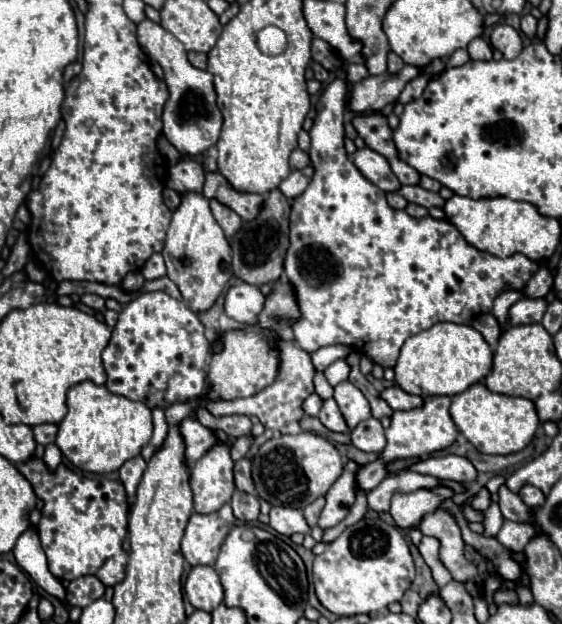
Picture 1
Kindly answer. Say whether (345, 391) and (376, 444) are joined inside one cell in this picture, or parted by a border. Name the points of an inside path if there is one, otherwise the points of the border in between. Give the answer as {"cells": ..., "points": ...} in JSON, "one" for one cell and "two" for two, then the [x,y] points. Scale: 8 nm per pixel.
{"cells":"two","points":[[351,431],[354,428],[356,428],[356,426],[358,426],[360,422],[363,422],[364,420],[367,420],[371,417]]}

